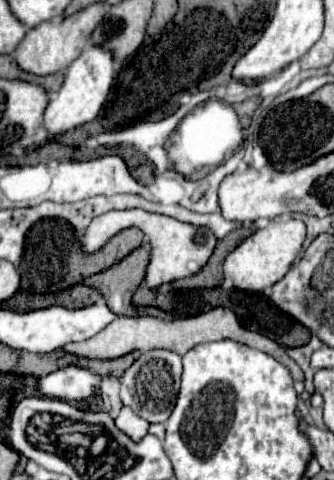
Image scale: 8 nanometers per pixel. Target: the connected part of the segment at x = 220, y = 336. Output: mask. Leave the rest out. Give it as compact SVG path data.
M213 308L205 314L199 316L191 316L191 318L179 318L179 320L161 320L161 318L153 318L153 316L117 316L107 328L103 328L99 334L95 334L89 340L83 342L71 342L65 344L63 350L71 352L75 356L85 356L85 358L121 358L133 350L151 350L151 346L159 346L159 348L167 348L173 350L177 354L187 354L187 350L195 348L197 344L203 342L213 342L213 340L235 340L239 344L247 344L251 348L257 348L261 352L271 354L275 360L279 360L293 376L293 380L303 382L303 372L297 366L295 360L291 360L287 356L287 352L271 338L259 334L259 332L251 332L247 328L241 326L241 322L237 320L237 316L227 310L227 308Z

